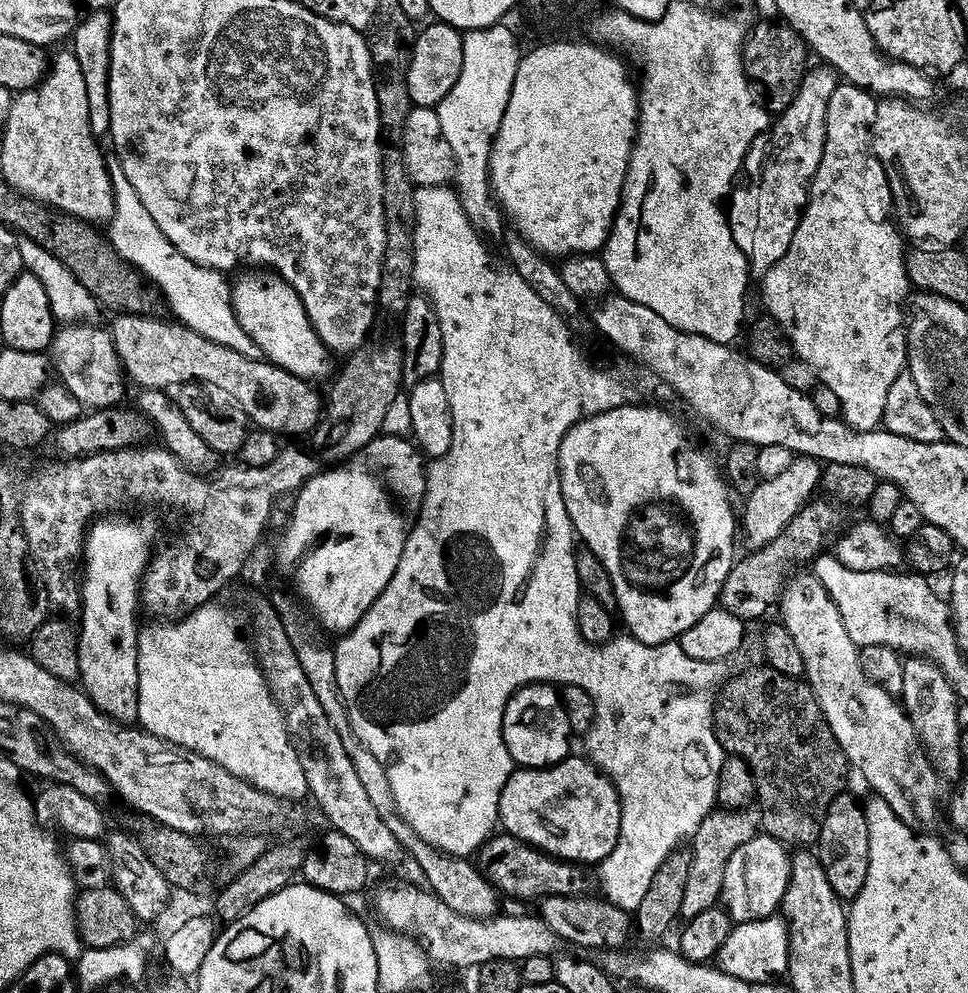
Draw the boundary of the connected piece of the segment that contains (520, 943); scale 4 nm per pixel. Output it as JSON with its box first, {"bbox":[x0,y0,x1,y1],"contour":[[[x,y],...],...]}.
{"bbox":[376,884,564,970],"contour":[[[410,884],[380,889],[376,894],[376,914],[385,929],[417,940],[435,965],[474,970],[486,962],[498,960],[523,962],[531,957],[550,958],[563,949],[564,941],[538,916],[500,916],[492,920],[470,918],[451,910],[435,894],[422,890]]]}

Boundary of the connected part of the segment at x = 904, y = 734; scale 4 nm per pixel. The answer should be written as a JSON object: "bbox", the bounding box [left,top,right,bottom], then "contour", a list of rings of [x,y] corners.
{"bbox":[778,575,941,829],"contour":[[[793,575],[779,599],[778,612],[784,615],[783,628],[789,632],[798,652],[802,654],[806,683],[818,698],[822,714],[826,714],[826,722],[830,722],[830,730],[834,730],[834,738],[838,738],[838,746],[842,746],[849,765],[864,775],[865,782],[876,791],[873,793],[885,800],[900,820],[921,829],[934,827],[940,816],[941,776],[928,760],[924,744],[916,733],[914,722],[904,711],[903,703],[893,693],[873,682],[862,670],[860,648],[853,636],[853,629],[846,623],[846,616],[838,612],[827,587],[812,576]]]}

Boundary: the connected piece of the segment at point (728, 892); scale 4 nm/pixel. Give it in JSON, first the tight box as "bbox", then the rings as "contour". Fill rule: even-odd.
{"bbox":[720,834,792,926],"contour":[[[757,834],[750,843],[734,850],[734,858],[730,858],[726,866],[720,894],[723,911],[736,926],[773,919],[781,911],[791,877],[792,862],[785,845],[769,836]]]}

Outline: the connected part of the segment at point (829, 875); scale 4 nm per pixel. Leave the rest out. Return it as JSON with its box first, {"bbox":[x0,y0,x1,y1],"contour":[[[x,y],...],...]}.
{"bbox":[820,794,870,902],"contour":[[[851,794],[838,797],[826,814],[820,835],[820,865],[822,870],[826,870],[826,878],[836,897],[845,902],[856,900],[858,894],[862,894],[862,886],[866,886],[866,874],[870,866],[870,830],[864,810],[865,805],[859,804]]]}

